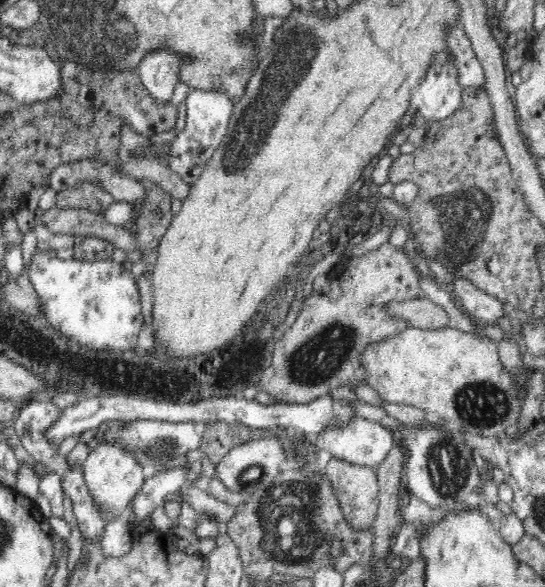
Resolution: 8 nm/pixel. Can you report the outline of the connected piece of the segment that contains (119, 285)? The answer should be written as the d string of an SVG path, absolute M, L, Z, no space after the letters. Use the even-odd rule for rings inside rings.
M36 250L25 270L43 306L38 319L46 321L81 345L98 350L125 351L137 346L143 324L135 277L129 266L110 260L59 259L56 252Z

